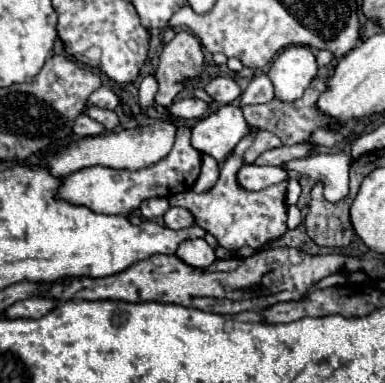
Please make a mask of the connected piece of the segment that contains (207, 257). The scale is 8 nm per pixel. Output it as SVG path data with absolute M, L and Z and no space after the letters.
M191 238L191 240L183 240L175 252L187 266L191 268L207 268L211 266L217 258L215 258L215 250L203 240L203 238Z

